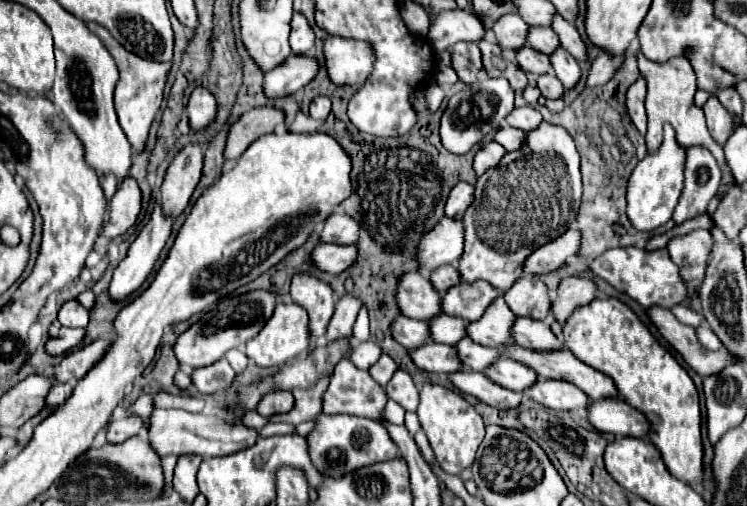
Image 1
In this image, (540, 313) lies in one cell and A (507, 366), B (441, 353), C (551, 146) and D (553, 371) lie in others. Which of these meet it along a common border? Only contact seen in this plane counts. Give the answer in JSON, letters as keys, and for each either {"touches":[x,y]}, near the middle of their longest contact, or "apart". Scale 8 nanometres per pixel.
{"A":"apart","B":"apart","C":{"touches":[512,285]},"D":"apart"}

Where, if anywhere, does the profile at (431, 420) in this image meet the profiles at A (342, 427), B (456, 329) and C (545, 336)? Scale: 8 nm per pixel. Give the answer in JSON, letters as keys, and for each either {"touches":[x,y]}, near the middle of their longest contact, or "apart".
{"A":"apart","B":"apart","C":"apart"}

